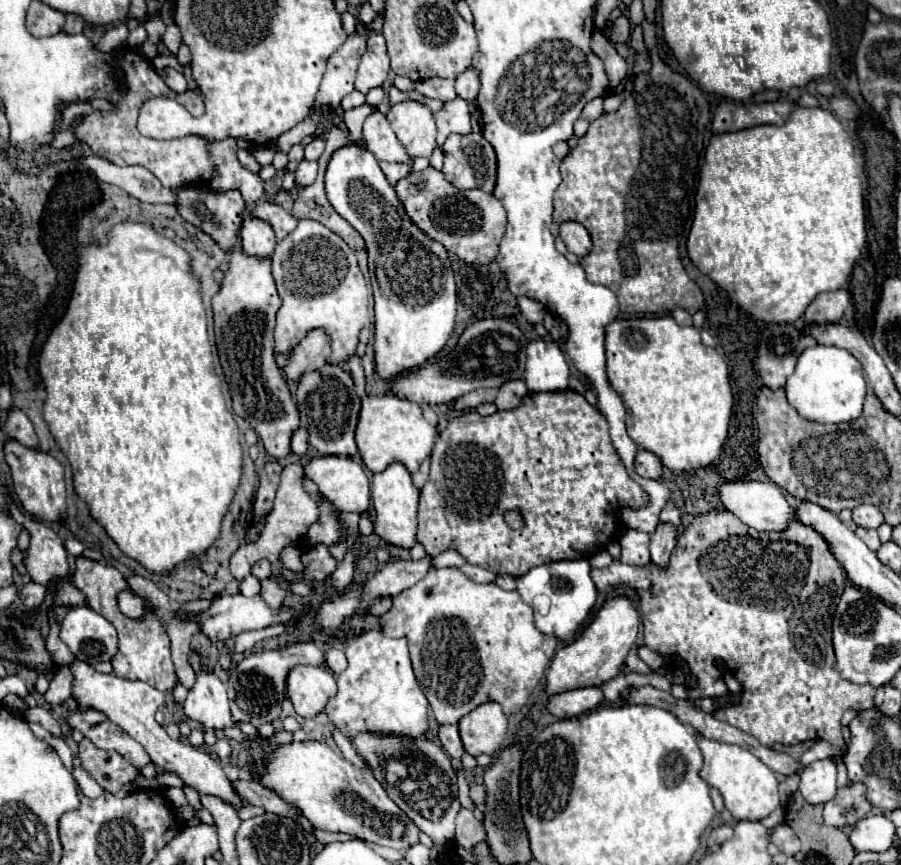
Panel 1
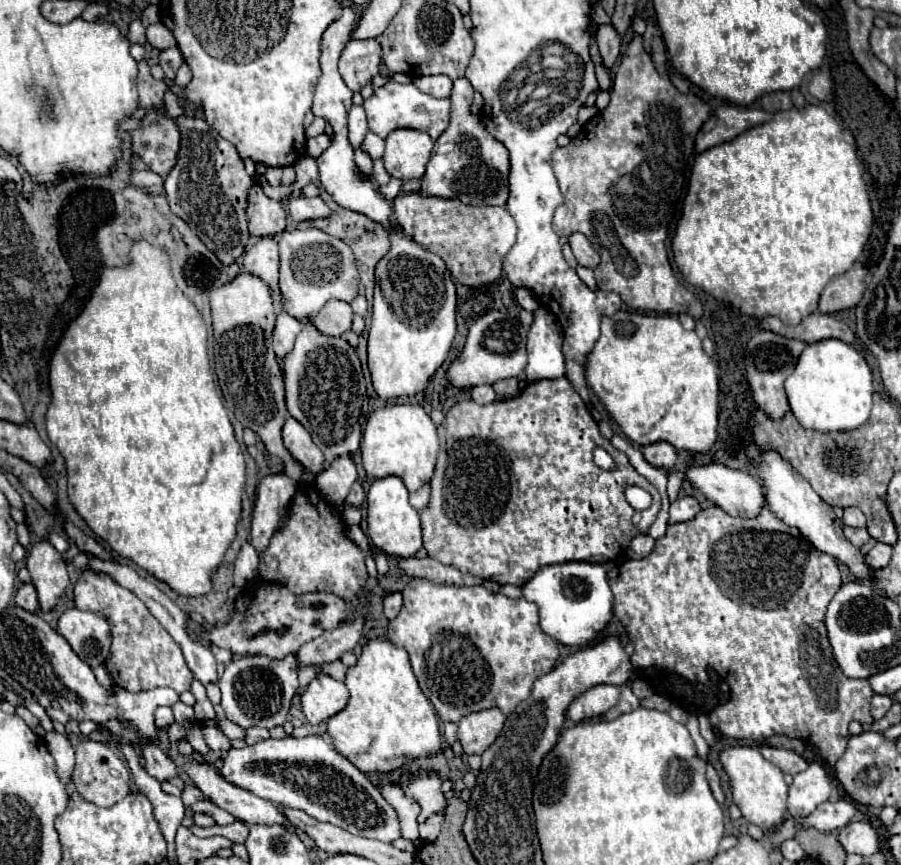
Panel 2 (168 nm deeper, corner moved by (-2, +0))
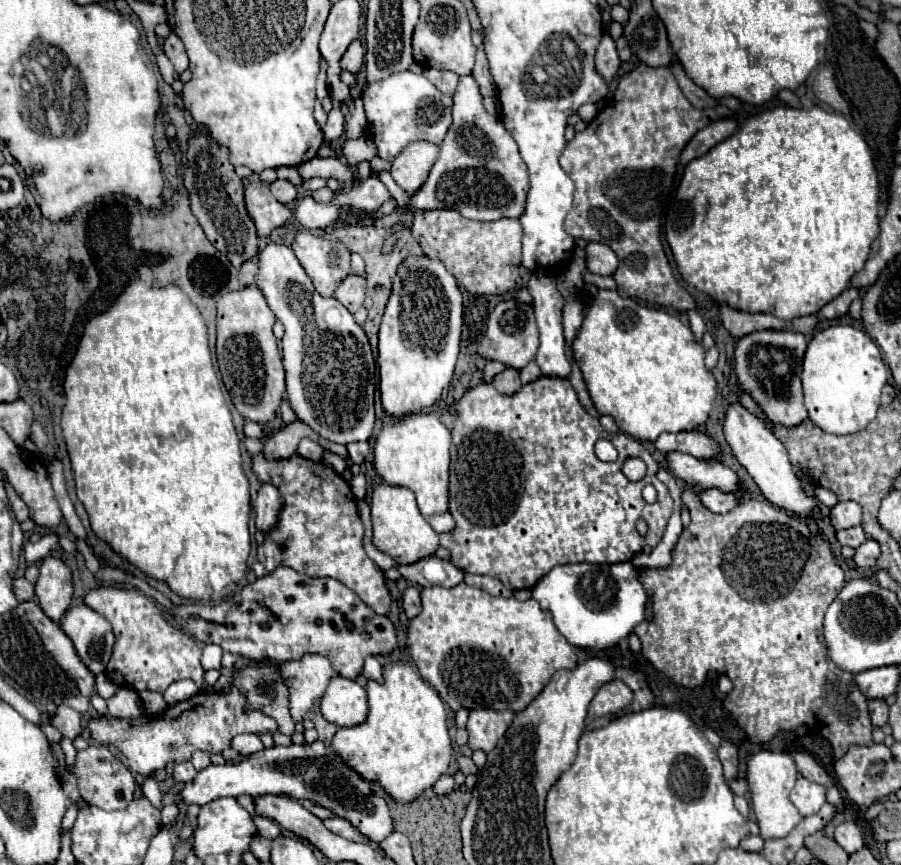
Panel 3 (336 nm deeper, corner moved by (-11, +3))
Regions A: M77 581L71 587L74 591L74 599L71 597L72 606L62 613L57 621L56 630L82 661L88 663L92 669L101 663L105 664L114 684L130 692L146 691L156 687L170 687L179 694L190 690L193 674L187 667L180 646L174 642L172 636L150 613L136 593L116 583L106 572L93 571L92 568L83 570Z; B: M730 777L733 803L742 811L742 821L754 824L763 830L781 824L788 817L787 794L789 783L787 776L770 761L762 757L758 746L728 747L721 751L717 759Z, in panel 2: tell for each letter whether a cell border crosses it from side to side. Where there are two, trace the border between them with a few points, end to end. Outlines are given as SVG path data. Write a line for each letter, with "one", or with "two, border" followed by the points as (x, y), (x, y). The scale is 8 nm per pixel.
A: two, border (72, 605), (101, 614), (108, 621), (111, 642), (105, 663)
B: one

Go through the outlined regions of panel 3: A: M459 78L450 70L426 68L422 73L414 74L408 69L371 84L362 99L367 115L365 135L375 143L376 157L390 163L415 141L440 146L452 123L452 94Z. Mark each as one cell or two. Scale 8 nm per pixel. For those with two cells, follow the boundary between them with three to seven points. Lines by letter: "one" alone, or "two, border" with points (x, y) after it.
A: two, border (421, 73), (441, 91), (451, 96)

